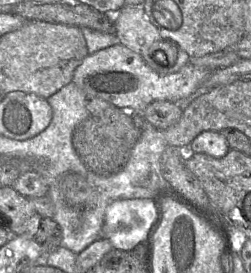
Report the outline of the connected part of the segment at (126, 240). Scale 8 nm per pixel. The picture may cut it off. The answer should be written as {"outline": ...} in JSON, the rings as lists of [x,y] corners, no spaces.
{"outline":[[[128,198],[112,201],[106,208],[100,238],[108,240],[116,249],[132,250],[147,242],[158,221],[158,212],[151,207],[150,198]]]}

